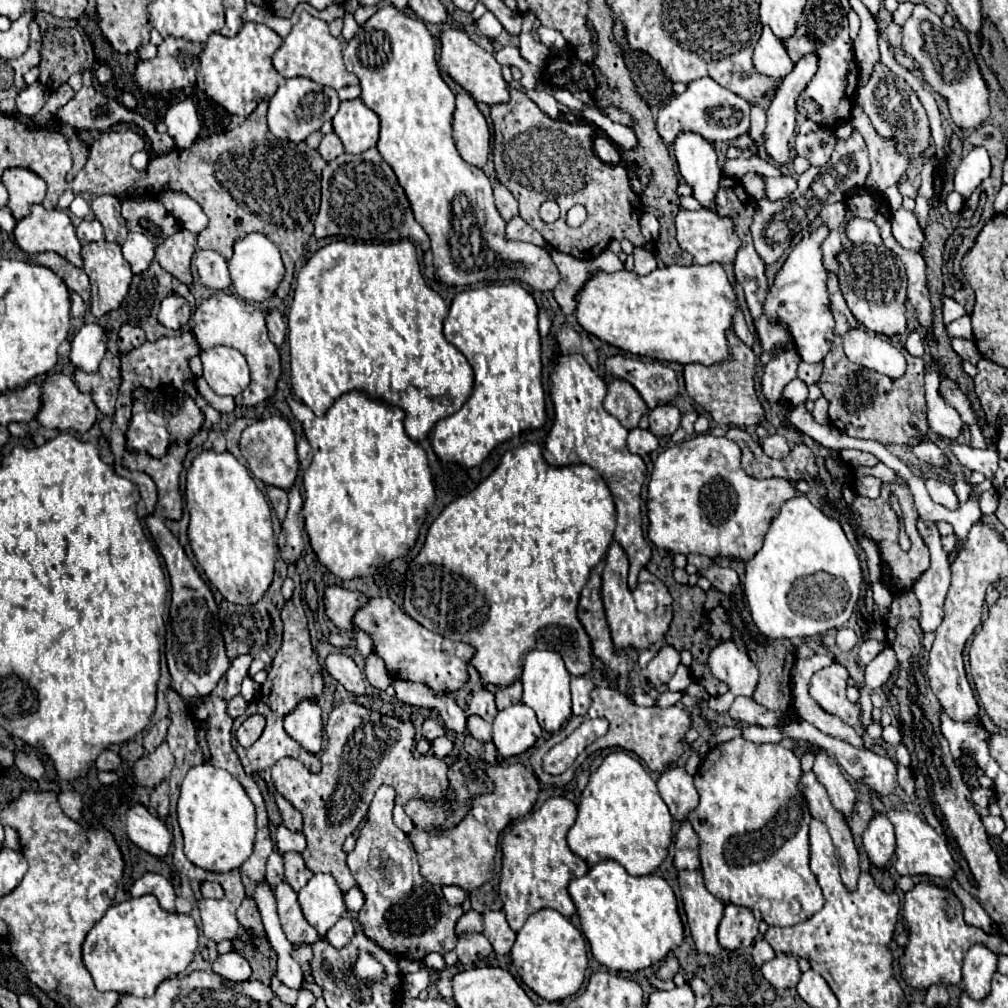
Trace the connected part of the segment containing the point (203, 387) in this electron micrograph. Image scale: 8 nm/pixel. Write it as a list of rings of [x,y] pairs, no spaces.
[[[202,376],[196,378],[196,386],[198,386],[198,390],[204,394],[204,398],[210,402],[210,406],[216,408],[218,412],[230,414],[230,412],[234,410],[234,398],[232,398],[232,396],[220,396],[220,394],[216,394],[216,392],[206,384],[206,380],[204,380]]]

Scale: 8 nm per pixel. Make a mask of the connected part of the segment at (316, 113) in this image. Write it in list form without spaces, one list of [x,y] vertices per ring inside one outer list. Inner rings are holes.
[[[290,78],[286,80],[276,94],[268,100],[268,128],[276,138],[290,142],[304,142],[312,132],[320,130],[326,120],[332,120],[338,112],[338,94],[328,86],[320,86],[308,78]]]

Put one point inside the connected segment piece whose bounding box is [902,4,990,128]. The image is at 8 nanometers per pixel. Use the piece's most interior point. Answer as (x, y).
(954, 74)

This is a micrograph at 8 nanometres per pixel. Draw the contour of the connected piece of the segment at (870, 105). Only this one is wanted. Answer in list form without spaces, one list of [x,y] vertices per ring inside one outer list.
[[[882,62],[874,64],[868,84],[856,90],[854,104],[858,104],[866,112],[866,116],[870,118],[878,136],[882,136],[884,140],[894,138],[898,152],[904,154],[910,162],[916,158],[922,158],[924,152],[930,148],[930,142],[932,142],[930,120],[928,120],[928,114],[926,114],[922,102],[918,100],[916,92],[906,84],[906,80],[896,76],[894,72],[890,72],[890,68],[886,64],[882,64]]]

